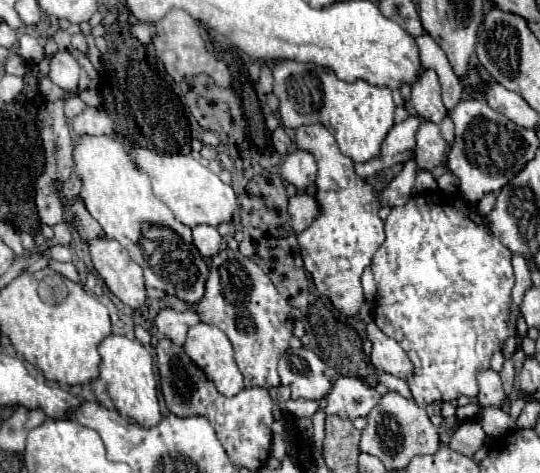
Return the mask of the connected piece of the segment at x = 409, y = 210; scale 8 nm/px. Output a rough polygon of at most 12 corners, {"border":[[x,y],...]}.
{"border":[[454,196],[392,208],[374,322],[416,404],[476,396],[510,250]]}

